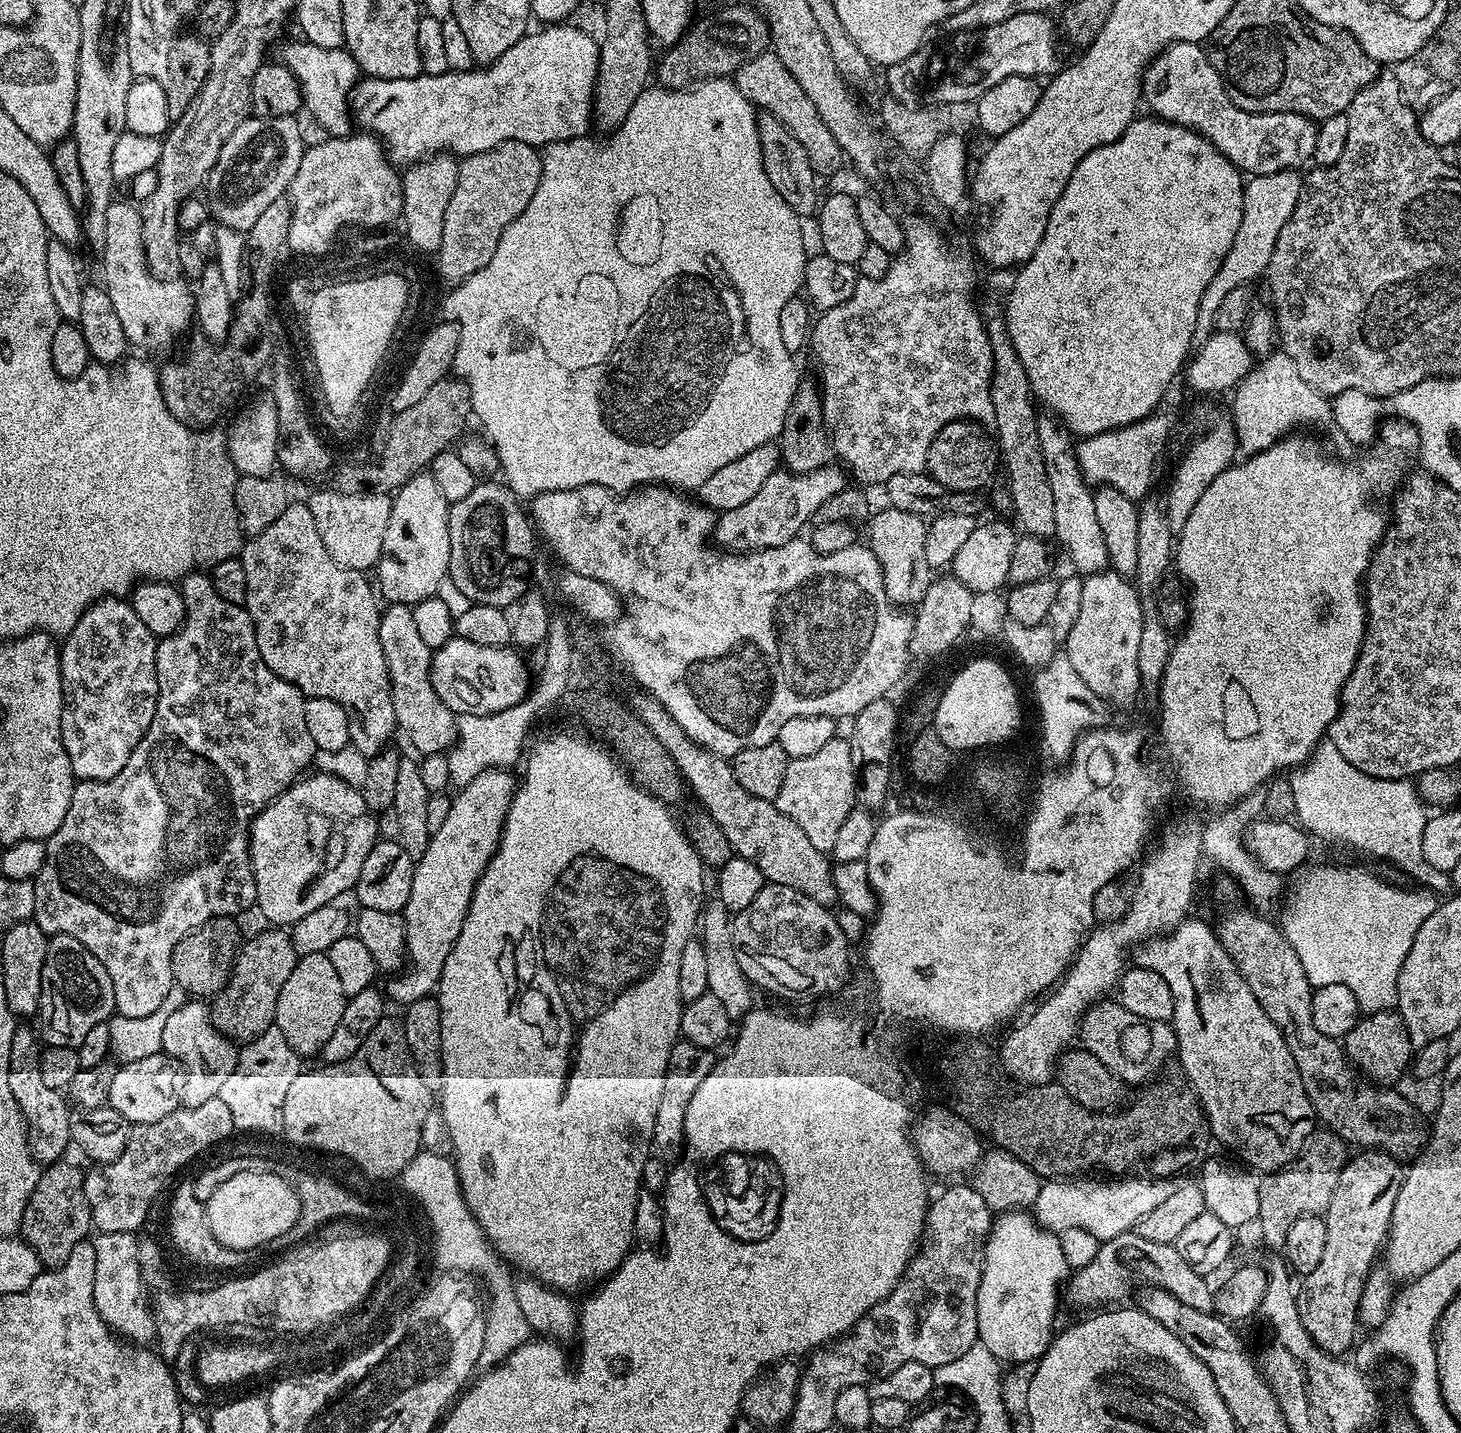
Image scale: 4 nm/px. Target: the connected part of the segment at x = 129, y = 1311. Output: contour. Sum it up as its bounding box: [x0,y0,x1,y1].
[92,1232,156,1346]

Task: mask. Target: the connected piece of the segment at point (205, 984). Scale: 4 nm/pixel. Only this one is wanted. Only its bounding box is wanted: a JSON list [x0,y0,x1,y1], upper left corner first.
[172,916,241,998]

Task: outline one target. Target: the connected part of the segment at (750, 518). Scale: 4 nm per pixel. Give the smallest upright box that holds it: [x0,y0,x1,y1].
[714,466,846,554]

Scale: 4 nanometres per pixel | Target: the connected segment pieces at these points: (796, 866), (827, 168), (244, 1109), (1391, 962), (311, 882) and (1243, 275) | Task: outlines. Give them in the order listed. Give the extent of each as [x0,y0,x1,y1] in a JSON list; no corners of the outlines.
[[626,690,835,906],[734,50,846,177],[217,1024,301,1133],[1282,864,1437,1013],[248,773,381,926],[1193,170,1301,345]]

